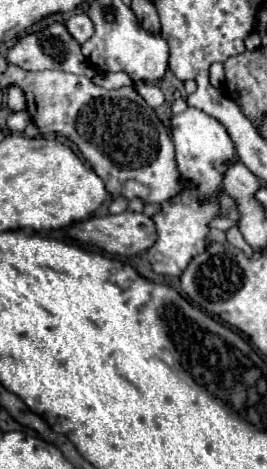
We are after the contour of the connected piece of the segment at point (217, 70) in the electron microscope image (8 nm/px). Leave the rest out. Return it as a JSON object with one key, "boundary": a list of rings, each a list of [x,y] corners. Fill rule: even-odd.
{"boundary":[[[214,63],[209,70],[209,81],[215,88],[220,88],[224,82],[224,68],[222,63]]]}

